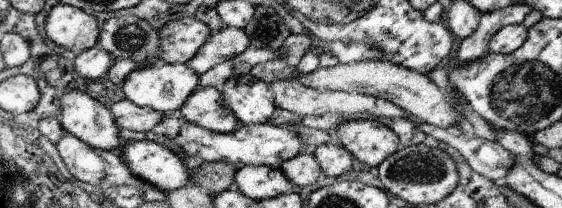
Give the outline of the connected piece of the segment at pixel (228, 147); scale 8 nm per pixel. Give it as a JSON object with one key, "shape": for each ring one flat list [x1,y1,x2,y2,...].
{"shape":[[179,110,166,113,156,131,172,138,174,144,178,144,188,156,208,163,230,162,230,164,236,165,237,162,242,162,244,165,267,165,271,168,281,169,281,164,286,160,290,160,290,158,294,158,294,156,298,156,307,150,298,134,288,127,275,126,269,123,252,124,252,126,242,126,230,134,218,134,189,123]]}

